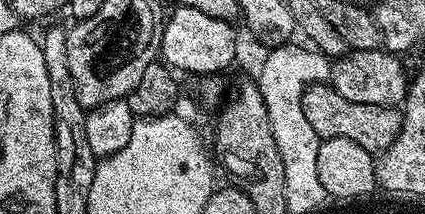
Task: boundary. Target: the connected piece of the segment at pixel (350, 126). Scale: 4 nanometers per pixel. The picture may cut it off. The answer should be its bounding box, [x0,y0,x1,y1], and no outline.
[301,83,403,155]

